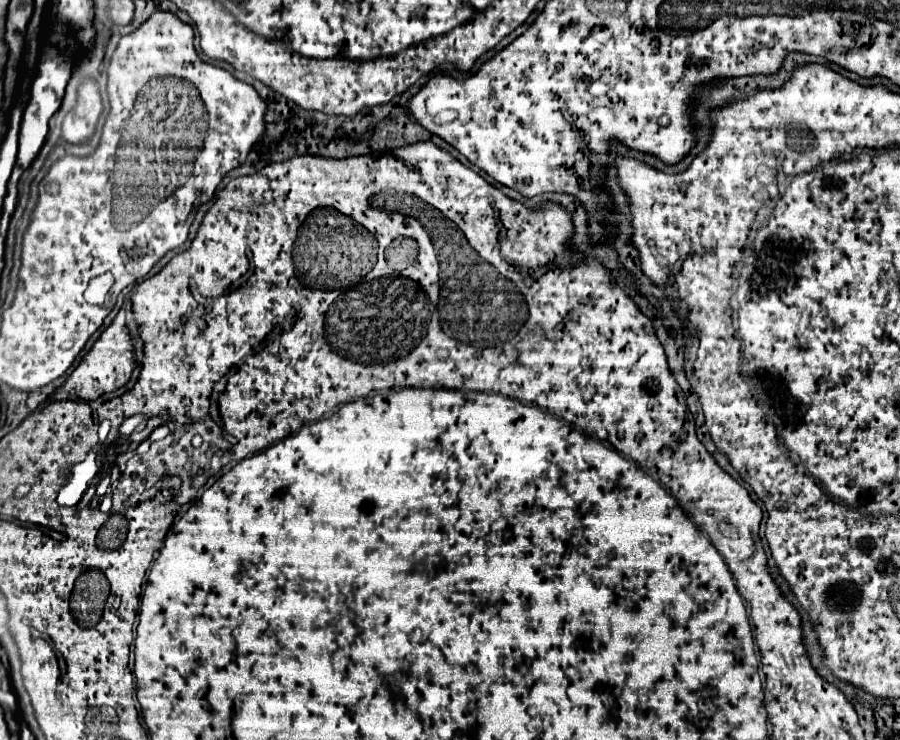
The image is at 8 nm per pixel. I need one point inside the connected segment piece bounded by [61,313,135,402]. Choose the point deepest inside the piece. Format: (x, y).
(107, 366)

